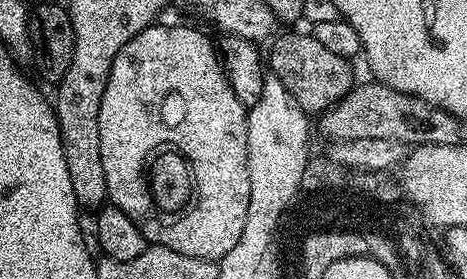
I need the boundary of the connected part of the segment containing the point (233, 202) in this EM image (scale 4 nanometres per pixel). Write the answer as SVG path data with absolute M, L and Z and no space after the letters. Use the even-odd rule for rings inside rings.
M154 25L143 29L115 57L111 65L111 73L107 81L107 89L99 105L99 153L103 161L103 173L107 177L109 190L108 202L114 207L123 209L135 225L139 225L139 233L143 233L146 244L154 247L175 249L175 253L183 253L187 257L208 259L210 255L223 255L226 248L233 246L237 235L243 233L243 225L247 225L247 201L251 200L248 190L249 162L247 161L247 109L235 97L223 66L222 56L215 43L212 43L201 31L193 27L160 27Z

